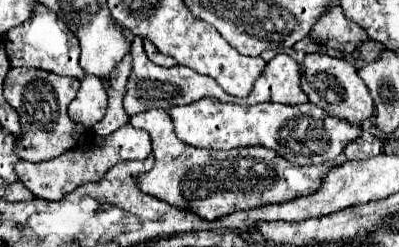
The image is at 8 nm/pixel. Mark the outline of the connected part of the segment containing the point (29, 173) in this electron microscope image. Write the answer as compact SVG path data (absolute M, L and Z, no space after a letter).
M128 123L102 139L92 139L88 145L78 147L74 151L66 151L64 155L54 157L50 161L42 161L42 163L20 161L16 165L16 175L36 197L48 199L48 201L58 201L58 199L66 197L70 191L74 191L76 187L88 183L88 181L102 179L102 175L108 171L110 165L114 165L118 161L126 161L126 159L146 159L148 155L150 155L150 135Z

